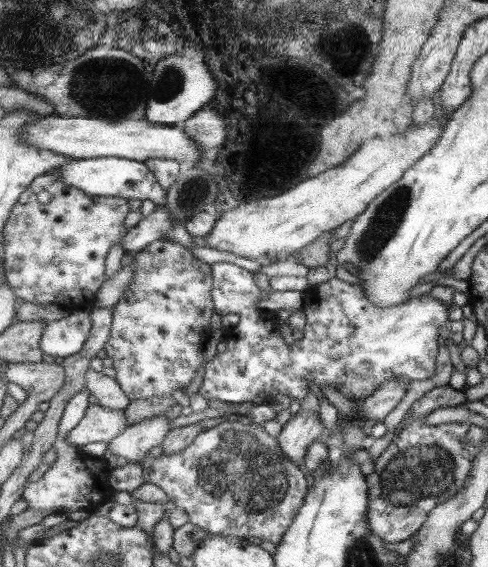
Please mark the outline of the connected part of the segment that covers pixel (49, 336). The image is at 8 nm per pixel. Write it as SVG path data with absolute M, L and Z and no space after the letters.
M73 310L65 318L48 321L38 346L39 351L58 358L68 358L68 356L75 355L84 346L90 334L92 328L91 311Z

